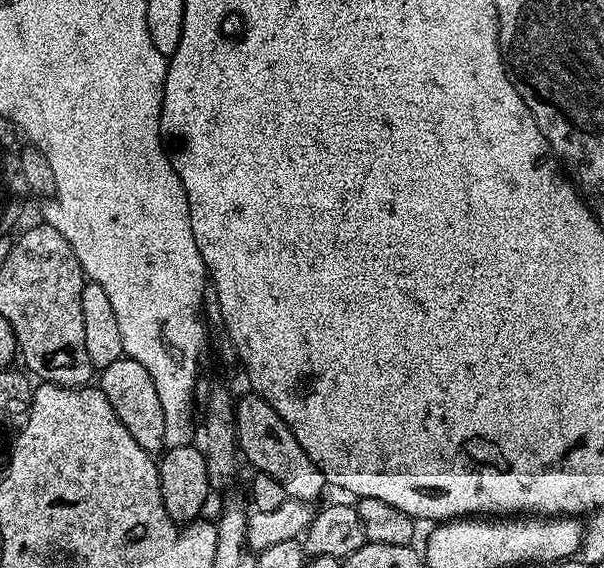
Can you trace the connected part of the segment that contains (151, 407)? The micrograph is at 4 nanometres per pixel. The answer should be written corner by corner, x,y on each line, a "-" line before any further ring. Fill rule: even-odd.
123,356
105,366
100,372
100,378
102,378
100,389
104,392
108,404
112,404
120,424
124,424
124,428
128,428
132,440
136,440
136,444
140,444
140,448
144,448
151,456
157,455
167,445
168,423
164,404
160,404
156,384
152,384
152,376
148,376
148,368
144,368
144,364
140,364
136,360

